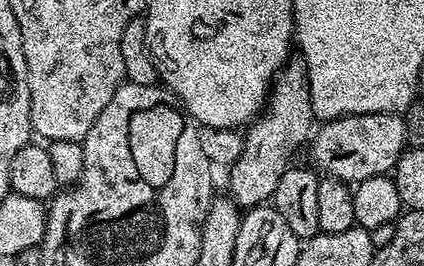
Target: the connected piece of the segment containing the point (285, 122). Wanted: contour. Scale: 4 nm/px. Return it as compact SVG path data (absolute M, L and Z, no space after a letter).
M291 60L278 71L278 77L270 87L270 97L262 113L245 127L240 160L236 160L228 168L228 194L235 204L240 208L253 208L273 199L276 184L280 184L280 176L284 176L284 172L292 165L290 156L302 145L307 145L315 122L306 66L301 60Z

